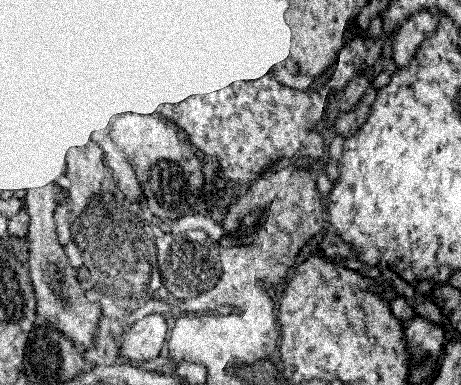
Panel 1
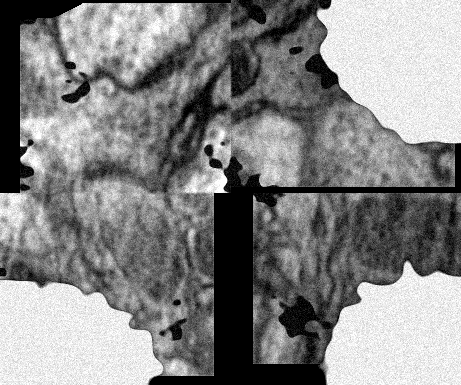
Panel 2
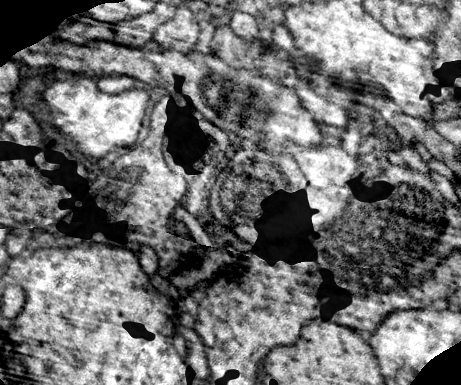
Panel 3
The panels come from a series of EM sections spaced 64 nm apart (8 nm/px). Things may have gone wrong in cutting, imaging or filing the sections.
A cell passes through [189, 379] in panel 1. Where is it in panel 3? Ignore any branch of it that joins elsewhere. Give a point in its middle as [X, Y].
[115, 85]

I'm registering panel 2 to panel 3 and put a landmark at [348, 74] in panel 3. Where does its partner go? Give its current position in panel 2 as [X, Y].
[55, 197]

